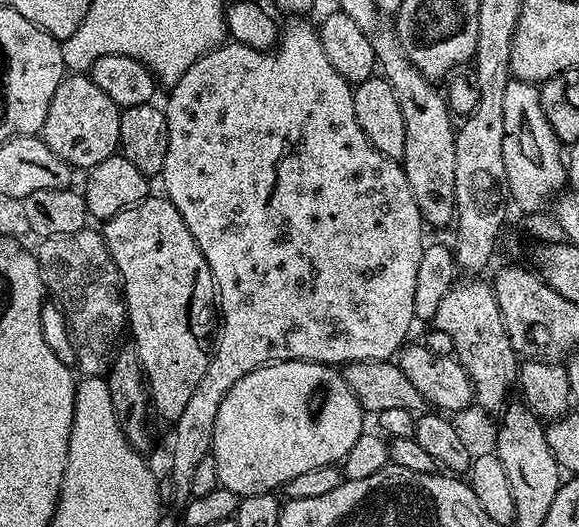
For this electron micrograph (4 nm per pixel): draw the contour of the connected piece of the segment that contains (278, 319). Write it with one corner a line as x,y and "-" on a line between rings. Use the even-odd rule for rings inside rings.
298,16
287,21
290,23
284,26
278,45
272,50
248,48
233,40
210,50
188,67
178,83
169,87
170,99
164,102
168,120
168,152
164,156
160,181
166,189
163,190
165,197
169,198
176,212
180,212
184,224
188,224
188,232
192,232
200,252
204,252
204,260
208,260
208,268
214,277
216,302
220,307
220,333
213,343
208,368
200,384
196,384
192,400
188,400
184,412
180,412
180,416
172,424
174,435
170,438
168,477
175,486
174,506
178,508
185,507
192,497
192,476
196,473
200,460
211,457
216,412
220,412
220,404
236,384
236,380
248,376
248,372
256,368
269,366
272,362
320,362
335,368
345,367
348,362
364,360
385,362
393,359
402,349
409,339
406,337
410,334
410,325
415,325
416,322
416,271
420,268
424,245
424,223
416,204
416,196
412,196
412,188
408,188
408,176
402,171
401,165
372,148
372,140
364,136
364,128
360,128
356,120
351,83
346,82
344,76
336,72
336,68
332,68
332,63
324,52
324,44
320,44
315,23
305,22
306,20
305,17

